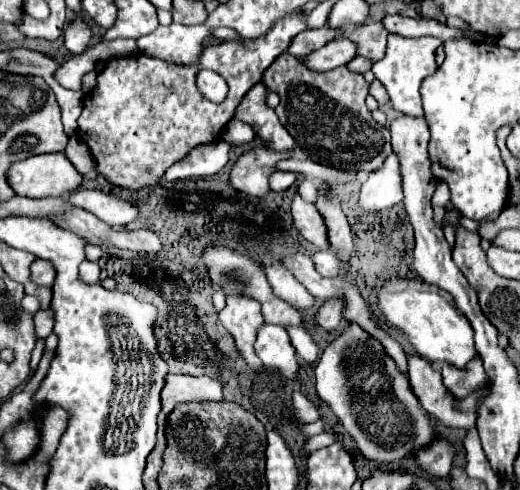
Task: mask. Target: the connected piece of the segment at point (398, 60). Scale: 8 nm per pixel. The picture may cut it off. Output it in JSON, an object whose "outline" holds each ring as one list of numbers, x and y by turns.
{"outline":[[388,34,386,57,375,63,371,70,375,77,386,86,390,94,390,102,398,112,410,114,410,116,424,116,422,104,420,104,420,84,426,76,432,76,432,72,436,72,438,66,434,60,434,52,440,44,442,40,436,40,432,36,402,38,396,34]]}

